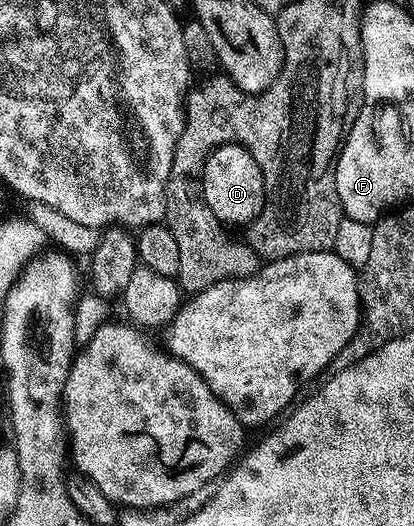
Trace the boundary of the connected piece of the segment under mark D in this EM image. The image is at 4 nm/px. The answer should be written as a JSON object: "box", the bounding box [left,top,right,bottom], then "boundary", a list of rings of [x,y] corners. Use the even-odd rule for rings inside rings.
{"box":[201,142,265,228],"boundary":[[[235,142],[219,146],[208,156],[207,163],[203,166],[201,185],[209,212],[213,212],[213,216],[228,227],[247,228],[263,210],[265,180],[261,176],[261,168],[251,153]]]}

